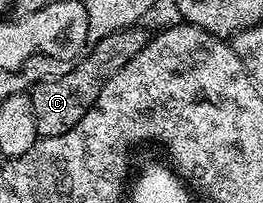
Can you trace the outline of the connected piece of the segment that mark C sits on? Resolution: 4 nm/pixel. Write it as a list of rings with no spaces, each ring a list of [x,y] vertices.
[[[138,24],[128,26],[122,30],[111,32],[107,36],[96,39],[88,47],[87,53],[80,60],[75,61],[62,74],[57,74],[54,78],[45,78],[37,87],[32,87],[29,99],[31,108],[35,108],[35,128],[38,138],[50,138],[51,136],[63,136],[63,132],[71,132],[83,116],[95,104],[99,92],[103,92],[103,84],[127,64],[149,42],[150,31],[144,30],[144,25]]]

